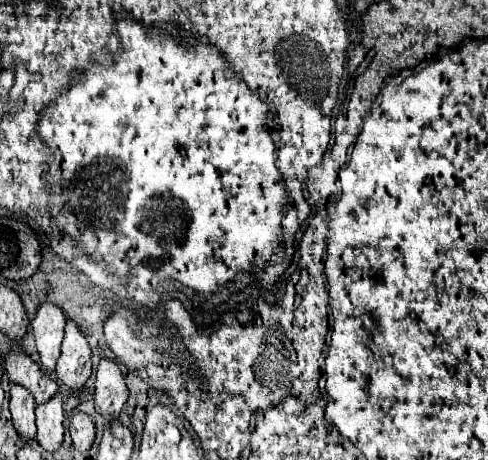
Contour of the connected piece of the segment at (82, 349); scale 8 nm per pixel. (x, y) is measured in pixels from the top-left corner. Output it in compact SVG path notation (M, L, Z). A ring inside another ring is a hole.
M68 320L66 336L62 342L62 354L56 364L56 376L72 390L80 390L90 378L90 346L78 326Z

